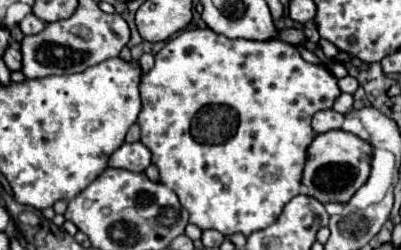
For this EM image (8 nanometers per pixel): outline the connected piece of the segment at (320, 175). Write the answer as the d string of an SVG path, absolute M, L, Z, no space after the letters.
M330 130L324 134L316 134L312 144L306 150L306 166L302 172L304 194L316 198L318 202L348 202L356 190L368 180L372 166L372 146L346 132L346 130Z

